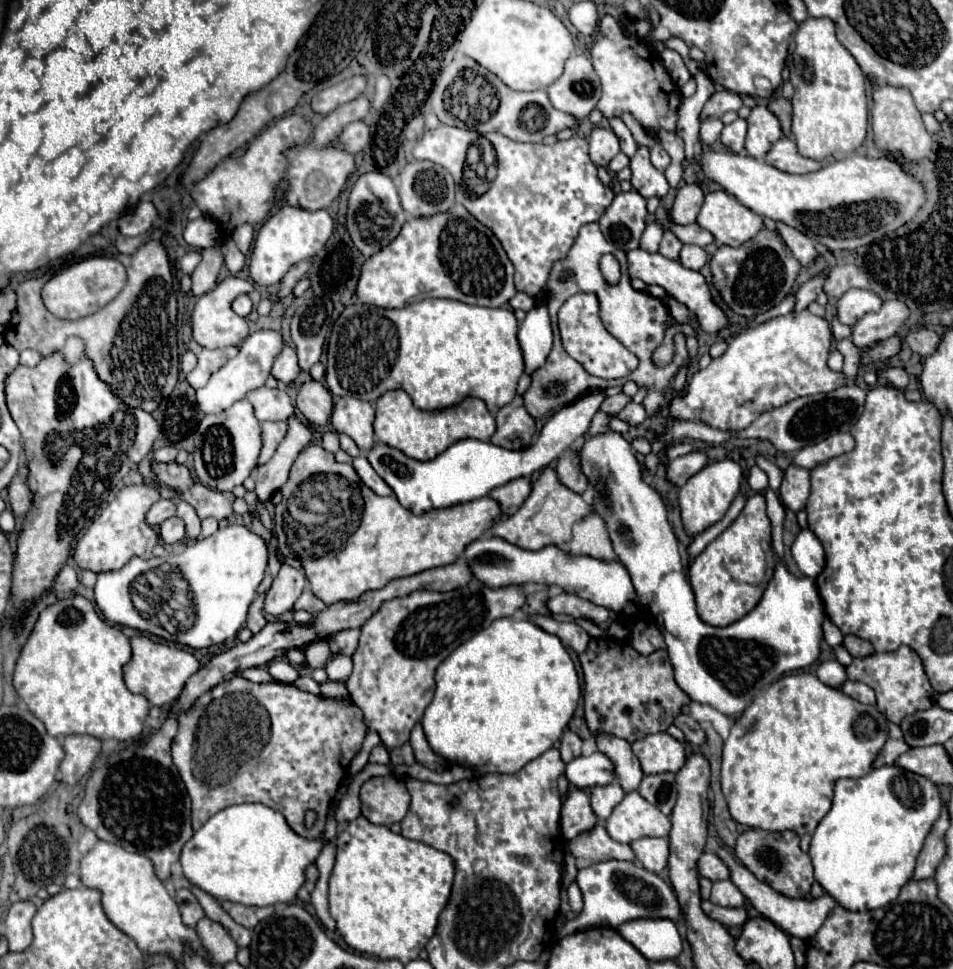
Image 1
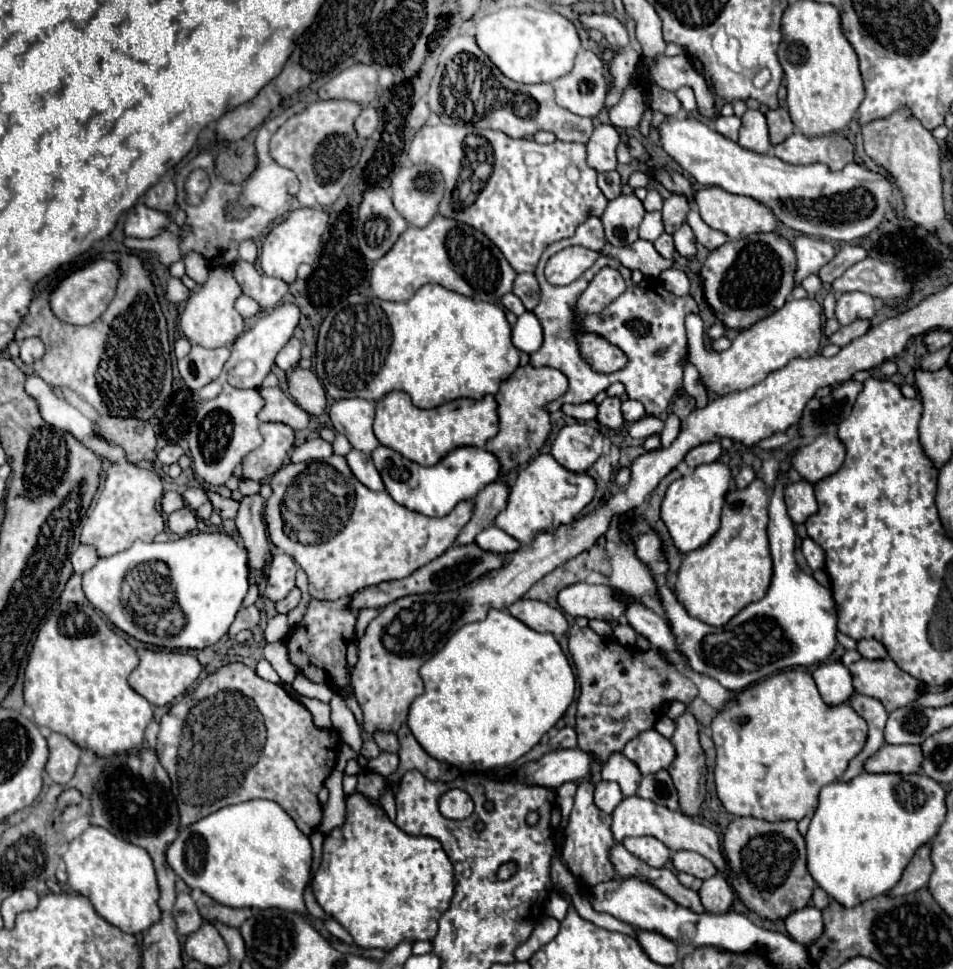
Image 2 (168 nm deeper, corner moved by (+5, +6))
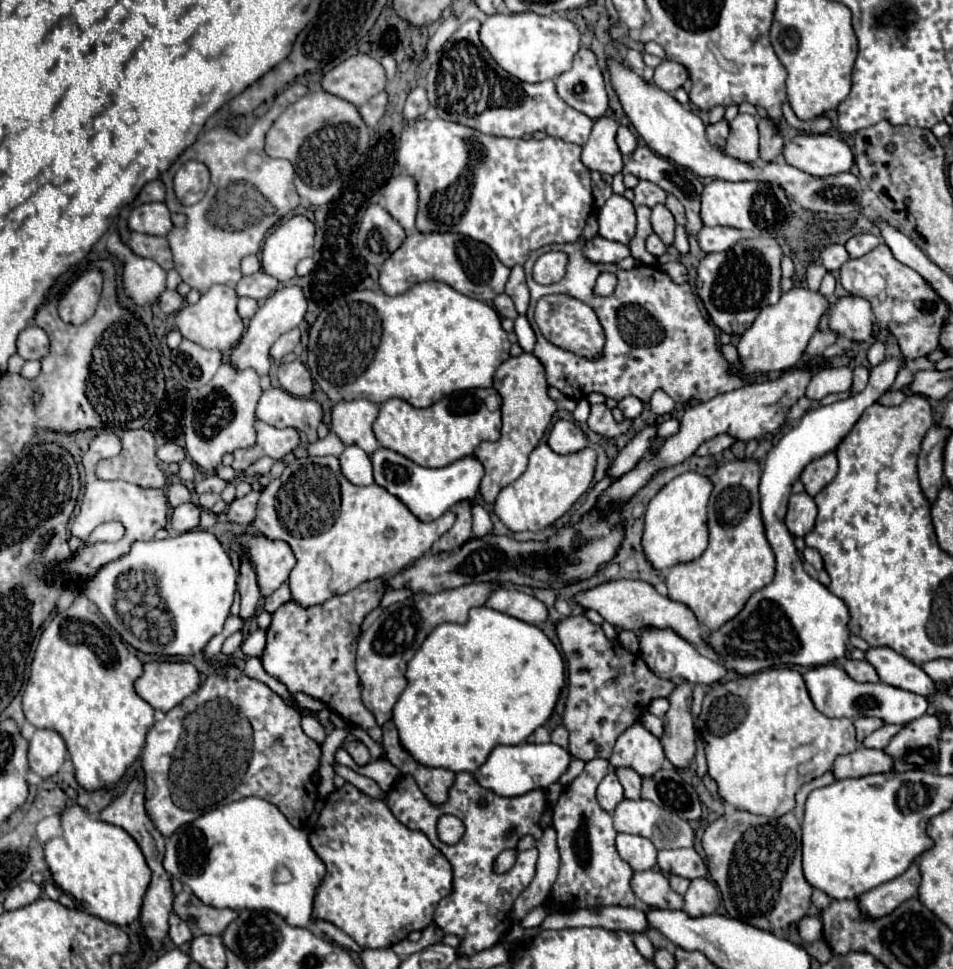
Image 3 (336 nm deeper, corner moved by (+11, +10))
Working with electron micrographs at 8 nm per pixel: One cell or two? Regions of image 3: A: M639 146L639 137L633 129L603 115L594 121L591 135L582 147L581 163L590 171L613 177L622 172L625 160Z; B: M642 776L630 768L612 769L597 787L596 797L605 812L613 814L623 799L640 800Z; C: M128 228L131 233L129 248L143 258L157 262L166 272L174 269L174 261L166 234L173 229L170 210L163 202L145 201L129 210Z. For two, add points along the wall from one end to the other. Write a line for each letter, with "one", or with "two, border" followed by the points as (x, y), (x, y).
A: two, border (620, 125), (617, 128), (615, 140), (621, 155), (625, 159)
B: two, border (614, 769), (620, 784), (625, 798)
C: two, border (133, 232), (162, 235), (165, 237)

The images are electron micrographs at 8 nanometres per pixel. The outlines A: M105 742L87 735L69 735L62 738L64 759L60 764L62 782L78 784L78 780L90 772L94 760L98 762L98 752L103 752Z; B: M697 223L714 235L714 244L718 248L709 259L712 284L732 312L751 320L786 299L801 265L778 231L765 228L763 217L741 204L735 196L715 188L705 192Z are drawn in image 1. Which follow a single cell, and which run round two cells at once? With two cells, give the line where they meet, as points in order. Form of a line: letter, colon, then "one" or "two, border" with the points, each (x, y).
A: one
B: two, border (764, 228), (739, 245), (722, 244), (718, 247)

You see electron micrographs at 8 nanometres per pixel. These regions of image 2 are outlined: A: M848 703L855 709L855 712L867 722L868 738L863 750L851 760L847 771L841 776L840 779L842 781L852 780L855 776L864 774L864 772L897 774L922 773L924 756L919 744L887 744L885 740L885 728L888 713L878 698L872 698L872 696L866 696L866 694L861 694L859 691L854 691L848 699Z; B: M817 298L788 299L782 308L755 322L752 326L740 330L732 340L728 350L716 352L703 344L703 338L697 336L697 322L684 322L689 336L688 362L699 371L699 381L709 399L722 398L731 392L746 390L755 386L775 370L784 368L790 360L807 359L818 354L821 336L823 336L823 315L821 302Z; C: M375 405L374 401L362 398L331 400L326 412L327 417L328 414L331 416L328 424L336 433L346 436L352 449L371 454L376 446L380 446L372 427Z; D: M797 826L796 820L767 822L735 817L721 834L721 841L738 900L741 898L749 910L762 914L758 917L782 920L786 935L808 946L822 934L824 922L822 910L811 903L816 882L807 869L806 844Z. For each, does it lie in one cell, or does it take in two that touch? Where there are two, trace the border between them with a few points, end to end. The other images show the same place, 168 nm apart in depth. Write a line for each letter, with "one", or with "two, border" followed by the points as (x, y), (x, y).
A: two, border (886, 744), (877, 749), (864, 762), (864, 771)
B: one
C: one
D: two, border (810, 903), (791, 911), (781, 919)

